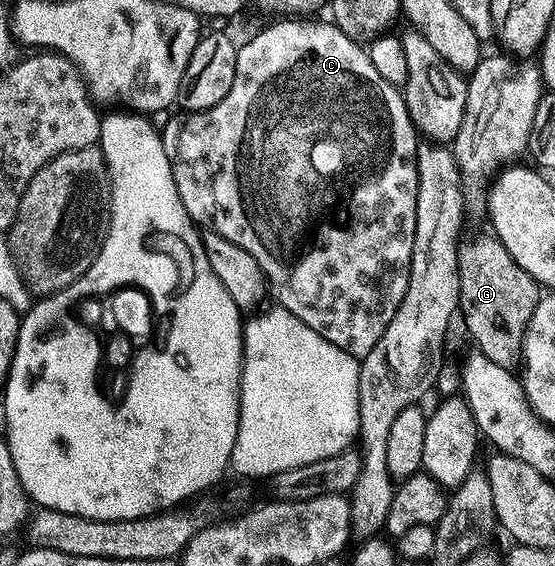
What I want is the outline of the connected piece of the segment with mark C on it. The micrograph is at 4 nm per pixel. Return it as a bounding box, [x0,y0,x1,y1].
[160,20,419,360]

